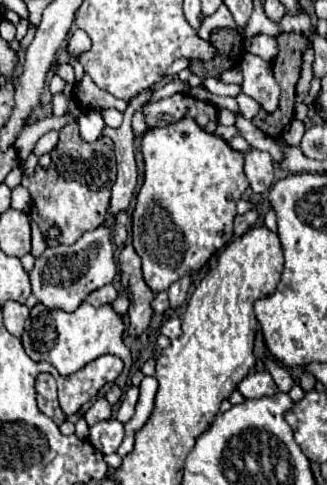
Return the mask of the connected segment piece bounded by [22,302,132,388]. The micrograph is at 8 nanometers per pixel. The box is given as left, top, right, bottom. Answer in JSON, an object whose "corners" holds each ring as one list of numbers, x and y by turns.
{"corners":[[38,302,30,310,28,326,22,334,22,346,34,362,46,360,60,374,74,374,80,368,84,368,86,362,92,362,104,354,114,354,124,362,124,372,114,383,124,388,132,360,130,360,130,350,122,342,122,332,124,332,122,318,112,310,112,306,92,308,88,302,82,302,74,312,64,312,64,310,48,310,44,304]]}

